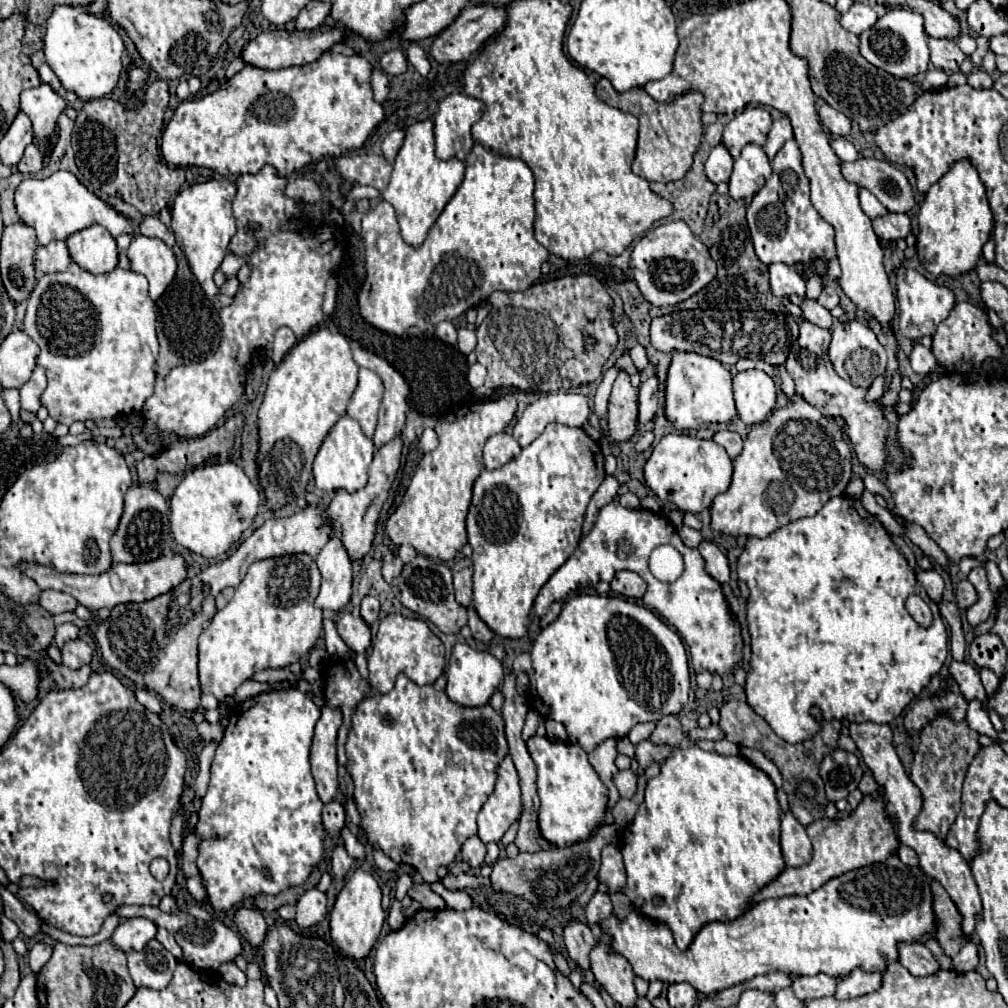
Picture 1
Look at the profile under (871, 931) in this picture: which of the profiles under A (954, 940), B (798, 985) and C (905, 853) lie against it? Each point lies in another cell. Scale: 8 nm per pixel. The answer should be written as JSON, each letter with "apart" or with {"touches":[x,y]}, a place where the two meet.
{"A":{"touches":[933,908]},"B":{"touches":[820,973]},"C":{"touches":[905,863]}}

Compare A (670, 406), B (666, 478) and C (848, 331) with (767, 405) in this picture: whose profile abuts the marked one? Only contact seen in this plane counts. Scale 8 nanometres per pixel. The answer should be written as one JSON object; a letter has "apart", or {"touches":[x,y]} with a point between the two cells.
{"A":{"touches":[733,396]},"B":"apart","C":"apart"}

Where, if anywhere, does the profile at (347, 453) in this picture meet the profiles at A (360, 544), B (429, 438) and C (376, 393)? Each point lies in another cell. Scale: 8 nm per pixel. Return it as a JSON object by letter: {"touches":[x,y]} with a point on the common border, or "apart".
{"A":{"touches":[358,489]},"B":"apart","C":{"touches":[360,426]}}

